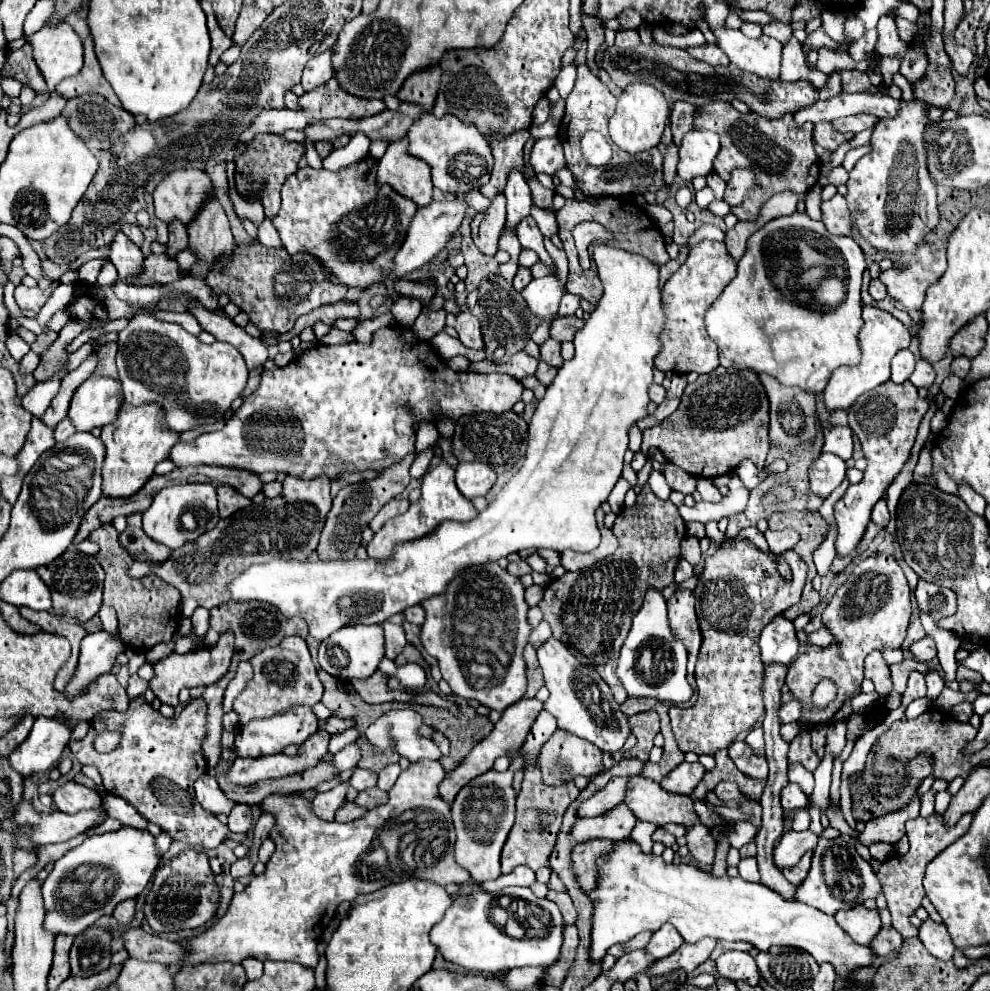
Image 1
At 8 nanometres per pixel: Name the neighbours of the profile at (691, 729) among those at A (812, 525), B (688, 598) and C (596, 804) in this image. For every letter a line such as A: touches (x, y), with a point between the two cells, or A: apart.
A: touches (800, 557)
B: touches (699, 629)
C: apart

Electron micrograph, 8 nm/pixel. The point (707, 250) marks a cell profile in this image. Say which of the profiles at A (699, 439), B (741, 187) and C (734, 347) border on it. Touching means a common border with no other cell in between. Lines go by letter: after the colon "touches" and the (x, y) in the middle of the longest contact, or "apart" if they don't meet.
A: touches (709, 372)
B: apart
C: touches (706, 311)

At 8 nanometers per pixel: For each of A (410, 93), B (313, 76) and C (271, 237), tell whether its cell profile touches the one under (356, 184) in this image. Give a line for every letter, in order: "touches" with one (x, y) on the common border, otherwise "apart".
A: apart
B: apart
C: touches (277, 231)

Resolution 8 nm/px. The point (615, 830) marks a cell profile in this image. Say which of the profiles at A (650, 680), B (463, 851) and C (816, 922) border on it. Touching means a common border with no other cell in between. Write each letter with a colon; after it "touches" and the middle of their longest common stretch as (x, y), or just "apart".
A: apart
B: apart
C: touches (621, 838)

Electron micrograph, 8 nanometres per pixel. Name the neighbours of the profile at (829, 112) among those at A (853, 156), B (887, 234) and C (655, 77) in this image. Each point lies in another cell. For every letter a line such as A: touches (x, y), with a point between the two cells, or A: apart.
A: apart
B: touches (891, 116)
C: touches (808, 106)

